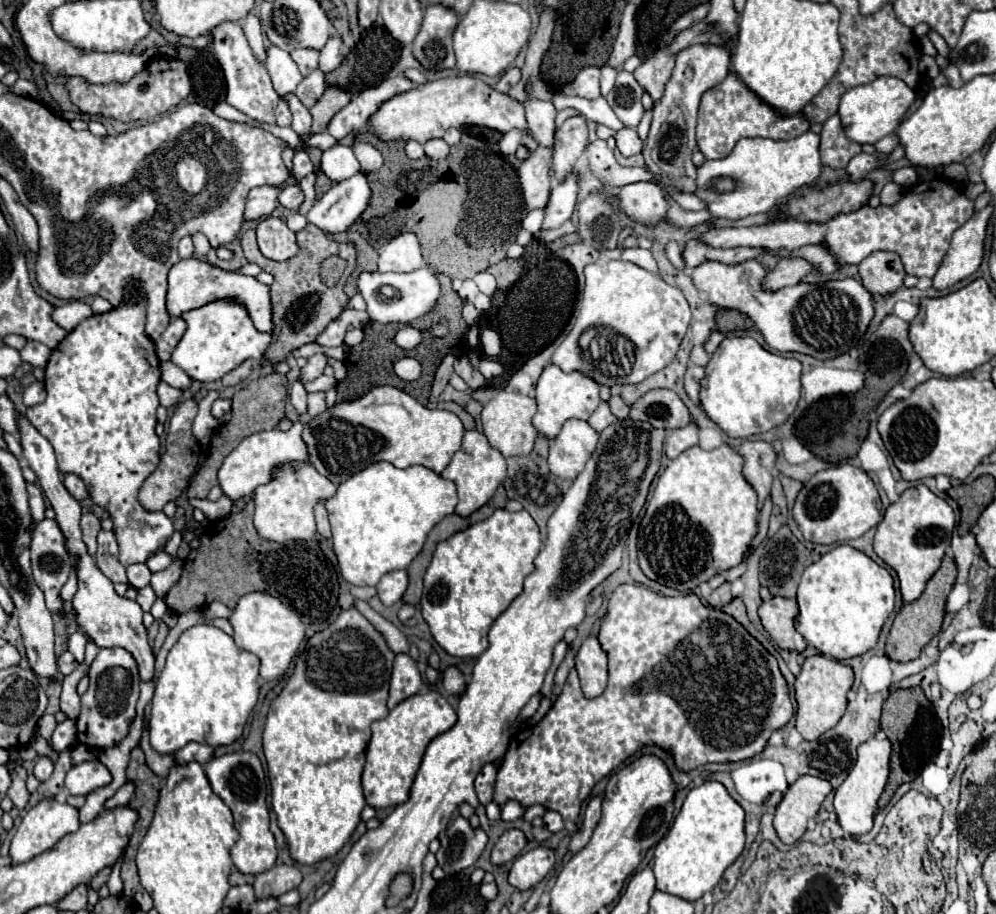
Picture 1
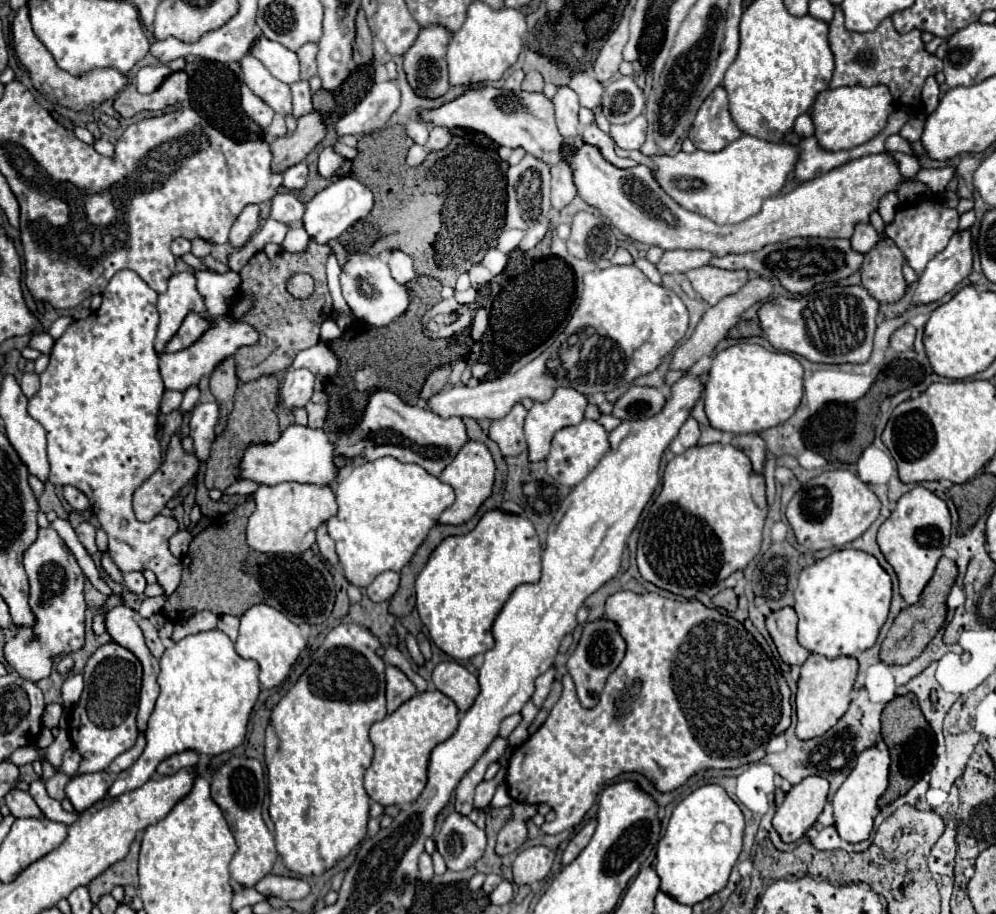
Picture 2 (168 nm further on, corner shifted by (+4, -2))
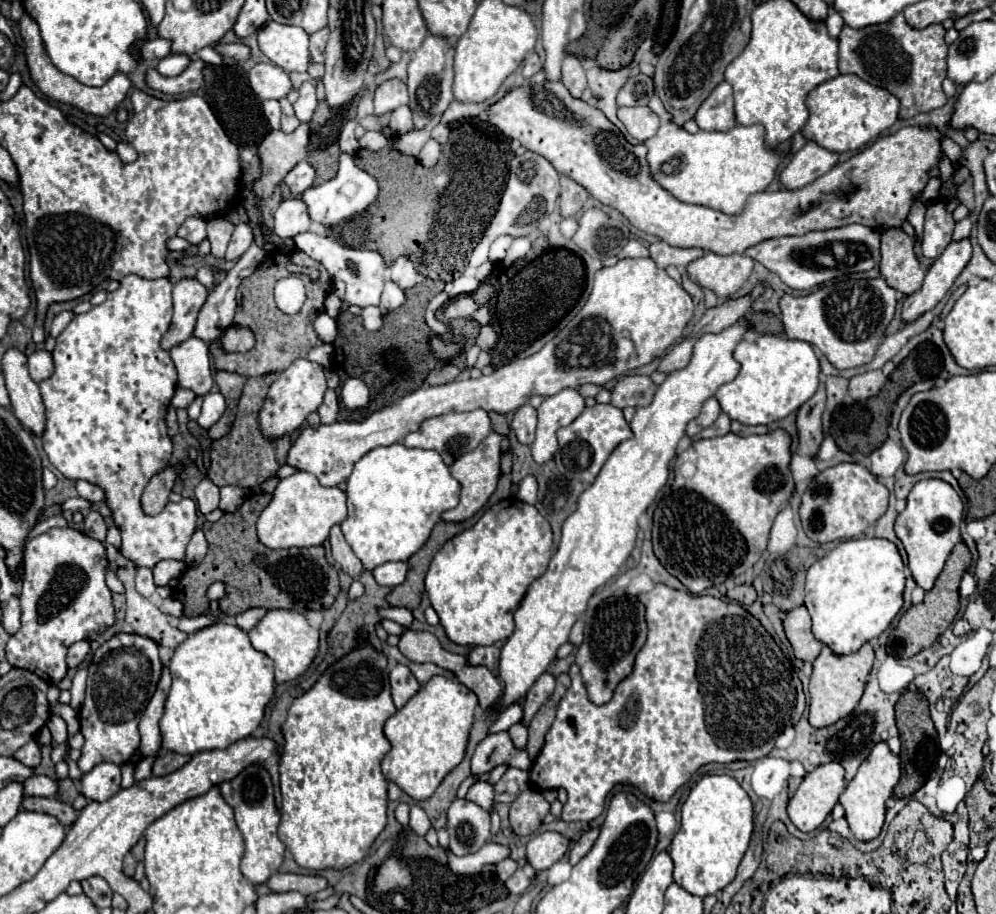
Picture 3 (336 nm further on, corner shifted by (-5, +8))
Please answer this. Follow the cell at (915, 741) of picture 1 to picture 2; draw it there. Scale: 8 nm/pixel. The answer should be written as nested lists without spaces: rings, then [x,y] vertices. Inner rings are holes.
[[[911,693],[903,697],[895,697],[893,701],[887,703],[887,707],[883,709],[883,719],[881,719],[881,735],[891,753],[891,779],[889,779],[887,791],[879,799],[879,807],[895,801],[899,795],[905,795],[923,777],[923,773],[931,769],[933,759],[935,759],[933,731],[927,719],[923,719],[923,713],[919,711],[919,703],[915,695]]]

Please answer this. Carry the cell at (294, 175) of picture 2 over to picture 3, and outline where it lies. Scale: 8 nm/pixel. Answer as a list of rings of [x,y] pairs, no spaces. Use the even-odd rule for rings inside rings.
[[[302,161],[302,163],[298,163],[288,175],[286,175],[286,179],[284,179],[284,183],[290,187],[290,191],[292,191],[292,195],[302,195],[308,187],[312,187],[312,183],[314,183],[314,167],[310,165],[310,163],[306,163],[306,161]]]

